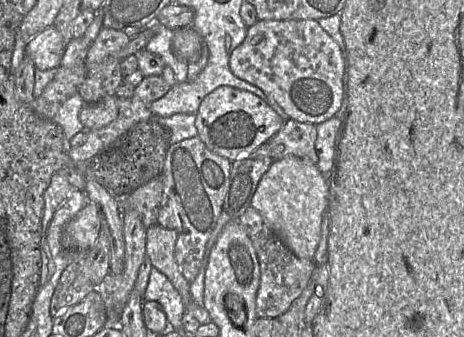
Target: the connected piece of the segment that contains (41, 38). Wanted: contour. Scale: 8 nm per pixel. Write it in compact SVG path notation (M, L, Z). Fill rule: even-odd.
M52 25L31 38L25 48L39 70L57 70L60 67L66 44L59 31Z

